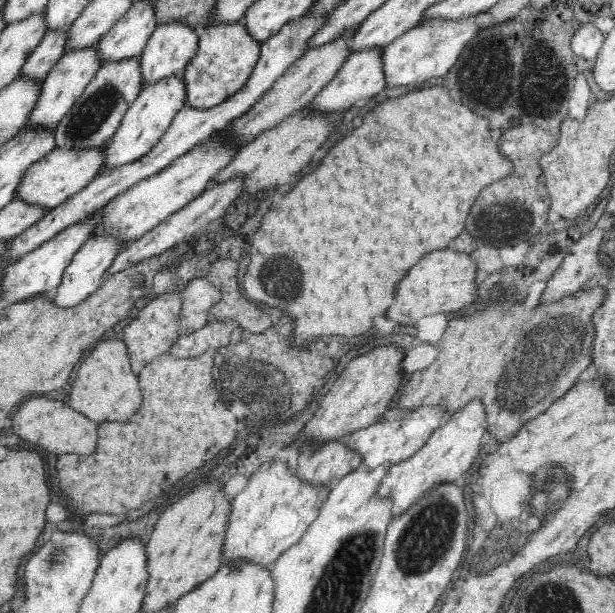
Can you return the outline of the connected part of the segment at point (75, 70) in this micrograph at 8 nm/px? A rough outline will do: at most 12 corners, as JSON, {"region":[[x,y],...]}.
{"region":[[96,44],[64,53],[22,131],[55,130],[101,67]]}

